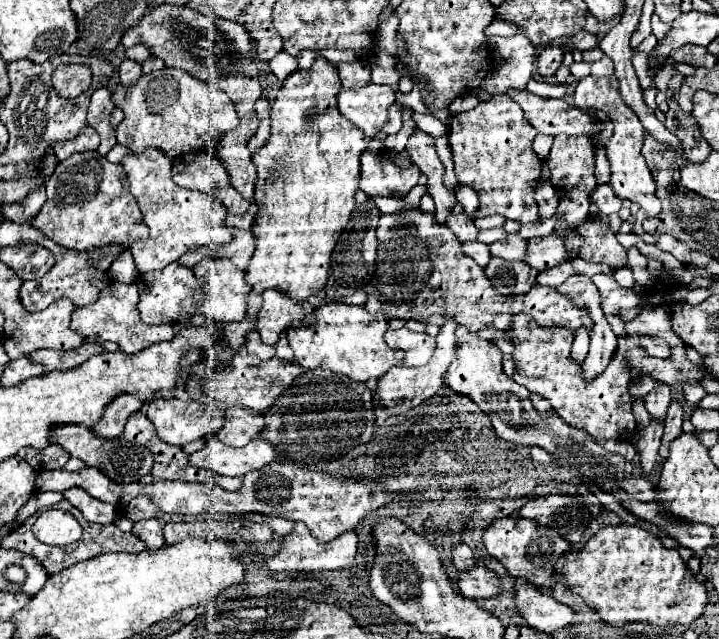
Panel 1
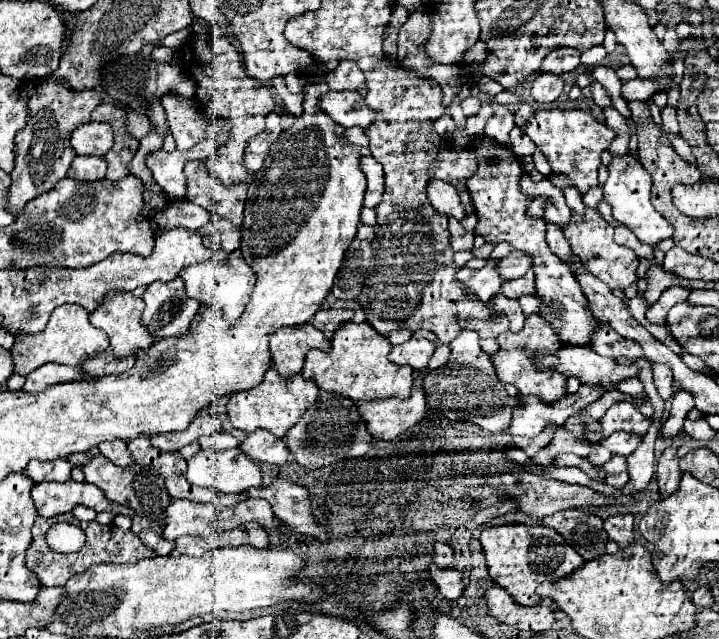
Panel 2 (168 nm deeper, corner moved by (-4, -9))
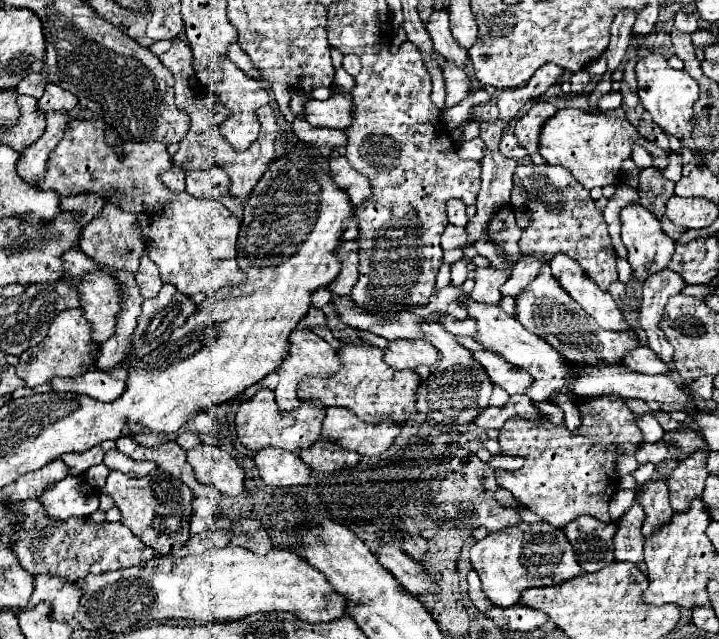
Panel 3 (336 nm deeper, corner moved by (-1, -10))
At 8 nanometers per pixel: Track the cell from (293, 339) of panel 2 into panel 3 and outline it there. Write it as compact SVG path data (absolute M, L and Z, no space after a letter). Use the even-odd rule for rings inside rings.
M296 329L296 331L292 331L288 357L276 369L276 373L280 377L280 383L274 389L278 409L284 411L284 413L288 413L288 411L294 411L296 407L300 407L300 397L296 395L296 389L302 383L302 379L306 379L306 377L328 377L328 375L334 375L338 369L340 369L338 353L322 337L318 337L316 333L312 333L308 329Z

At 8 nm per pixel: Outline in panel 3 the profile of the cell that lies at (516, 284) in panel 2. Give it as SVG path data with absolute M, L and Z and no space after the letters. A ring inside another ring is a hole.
M518 163L514 171L514 187L520 187L528 195L532 195L532 199L526 205L532 217L530 225L522 231L520 237L520 251L524 251L524 259L518 259L510 279L500 287L500 293L516 297L532 279L536 279L540 263L550 263L552 257L558 253L564 253L570 259L574 259L582 267L582 271L602 291L606 291L608 285L618 279L616 251L610 243L608 225L602 217L602 211L596 207L594 199L590 197L590 191L580 187L580 183L572 179L572 173L568 169L552 167L548 163Z

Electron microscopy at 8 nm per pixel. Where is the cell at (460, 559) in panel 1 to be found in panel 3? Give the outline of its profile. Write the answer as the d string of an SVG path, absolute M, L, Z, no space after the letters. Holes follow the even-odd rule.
M406 535L402 539L402 551L408 553L412 559L424 559L426 555L426 539L420 535Z

